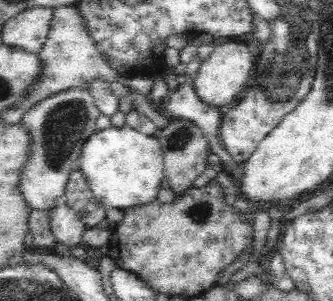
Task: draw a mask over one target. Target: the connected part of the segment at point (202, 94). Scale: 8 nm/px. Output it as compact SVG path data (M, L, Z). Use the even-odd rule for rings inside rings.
M224 39L221 45L215 45L209 58L202 62L194 78L194 90L199 99L209 105L221 105L224 109L235 103L253 79L256 55L247 44Z

